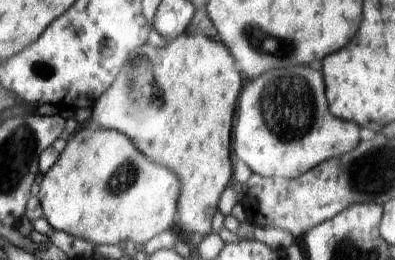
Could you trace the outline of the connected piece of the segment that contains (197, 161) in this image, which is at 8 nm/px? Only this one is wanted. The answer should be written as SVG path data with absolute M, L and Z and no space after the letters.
M184 32L174 40L168 41L164 48L152 47L148 44L140 47L140 52L132 52L132 60L128 60L128 64L124 64L124 72L120 72L120 80L116 80L116 84L112 84L112 92L108 92L108 96L104 96L104 100L95 102L91 112L91 118L97 122L100 128L104 130L116 130L120 134L128 137L128 140L134 144L138 138L144 136L144 146L140 144L140 148L144 148L144 152L148 152L148 156L152 156L152 160L160 160L160 164L164 164L166 168L172 168L174 174L180 180L180 197L178 208L178 225L177 231L184 231L192 234L201 234L203 236L210 235L210 220L216 212L216 202L222 196L224 188L228 186L230 178L232 178L232 168L230 168L230 128L232 128L232 118L234 118L234 110L236 110L236 100L240 96L242 90L242 74L236 70L236 61L232 58L232 54L228 52L228 48L220 40L210 40L207 36L199 34L188 35Z

